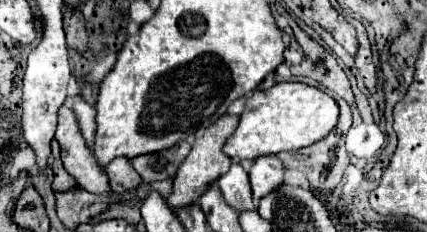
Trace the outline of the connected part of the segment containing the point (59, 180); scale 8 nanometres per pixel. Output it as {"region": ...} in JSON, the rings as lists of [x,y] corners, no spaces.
{"region":[[[52,140],[52,164],[50,166],[54,170],[54,182],[52,182],[52,190],[54,192],[64,192],[64,190],[70,190],[72,186],[76,186],[74,178],[62,166],[60,148],[58,148],[58,142],[56,140]]]}

